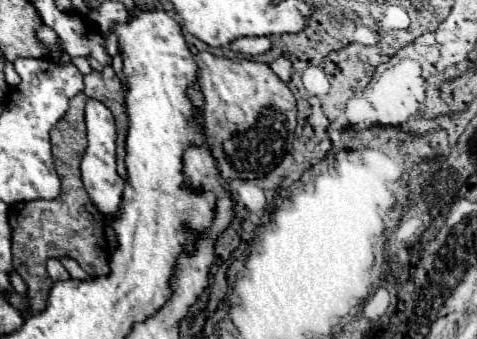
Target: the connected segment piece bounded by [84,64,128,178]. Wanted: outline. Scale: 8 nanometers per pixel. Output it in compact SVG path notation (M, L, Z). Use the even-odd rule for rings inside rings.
M110 64L102 68L102 72L92 70L90 74L84 76L86 96L92 96L100 100L116 118L116 130L118 130L118 140L116 140L116 164L118 164L118 174L124 178L124 140L126 140L126 112L124 112L124 90L120 84L118 74Z

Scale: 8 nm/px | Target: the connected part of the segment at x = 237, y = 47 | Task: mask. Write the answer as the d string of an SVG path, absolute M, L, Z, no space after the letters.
M260 36L260 38L238 38L238 40L234 40L230 44L230 48L232 48L232 52L238 52L238 54L260 56L260 54L266 54L272 48L272 42L266 36Z

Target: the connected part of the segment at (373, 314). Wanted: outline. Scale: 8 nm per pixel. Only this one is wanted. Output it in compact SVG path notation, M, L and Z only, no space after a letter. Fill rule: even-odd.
M376 288L374 294L364 304L364 316L370 318L370 320L376 320L376 318L380 318L386 312L388 304L390 304L388 290L386 288Z

